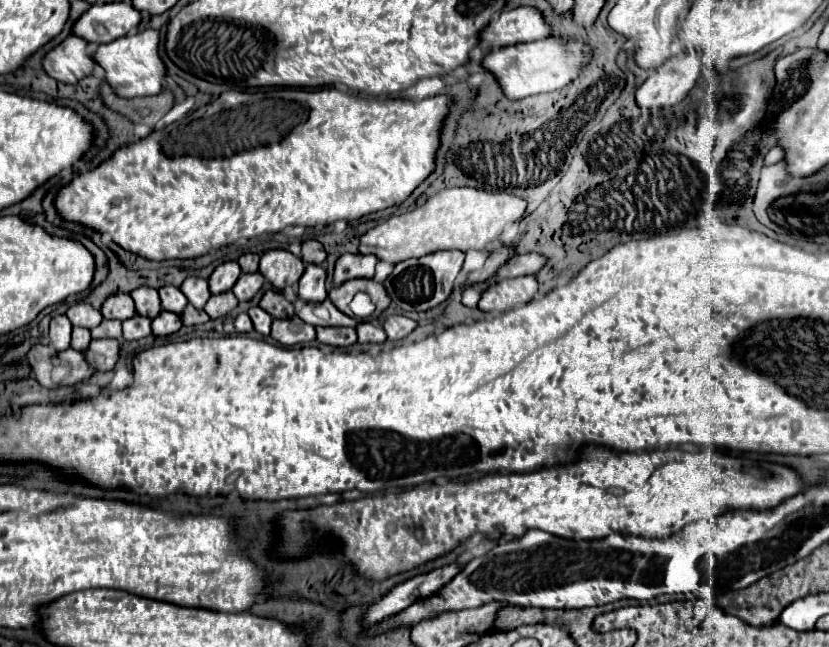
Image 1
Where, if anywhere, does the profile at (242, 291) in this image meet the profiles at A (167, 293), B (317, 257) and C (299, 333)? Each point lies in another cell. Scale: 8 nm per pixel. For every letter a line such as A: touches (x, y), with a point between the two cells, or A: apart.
A: apart
B: apart
C: apart

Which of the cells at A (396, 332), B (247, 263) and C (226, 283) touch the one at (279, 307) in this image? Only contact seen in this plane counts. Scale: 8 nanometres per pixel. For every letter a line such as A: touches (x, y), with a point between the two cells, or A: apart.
A: apart
B: apart
C: apart

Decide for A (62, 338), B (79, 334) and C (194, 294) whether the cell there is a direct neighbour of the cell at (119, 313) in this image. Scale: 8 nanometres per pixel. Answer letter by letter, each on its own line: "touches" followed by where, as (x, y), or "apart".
A: apart
B: apart
C: apart

